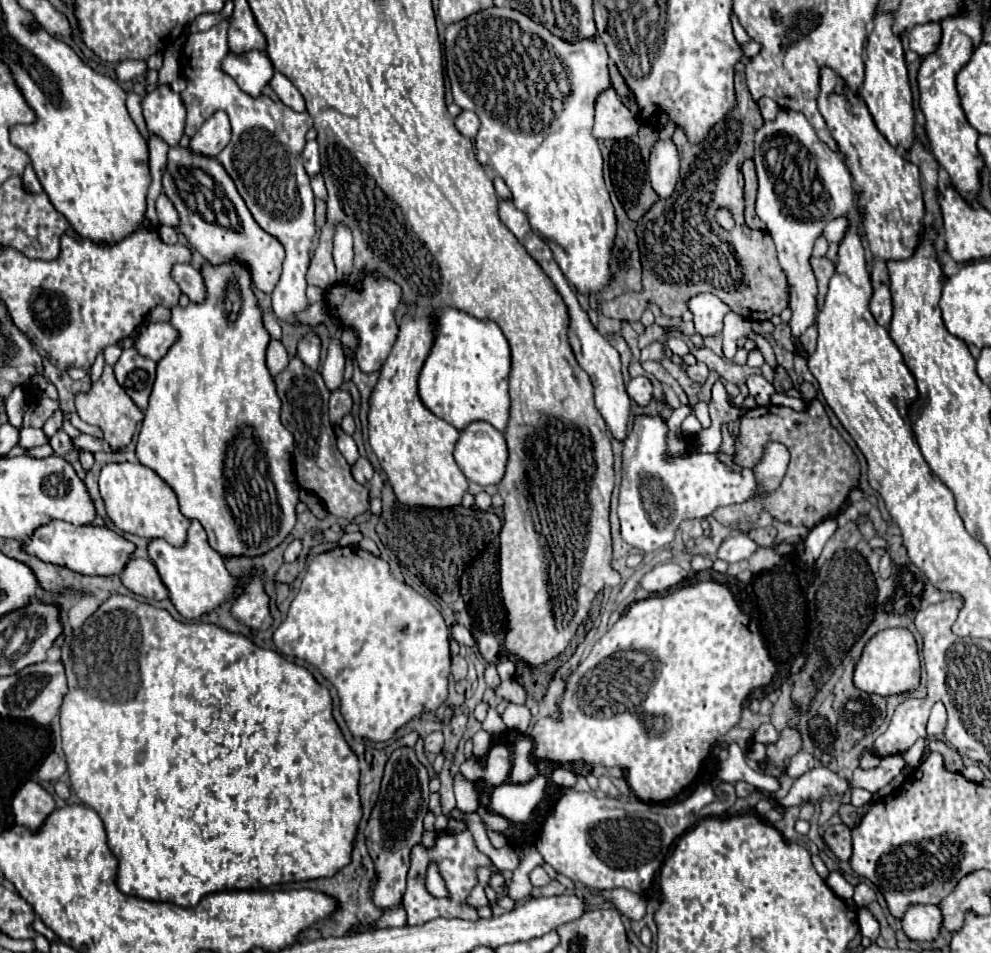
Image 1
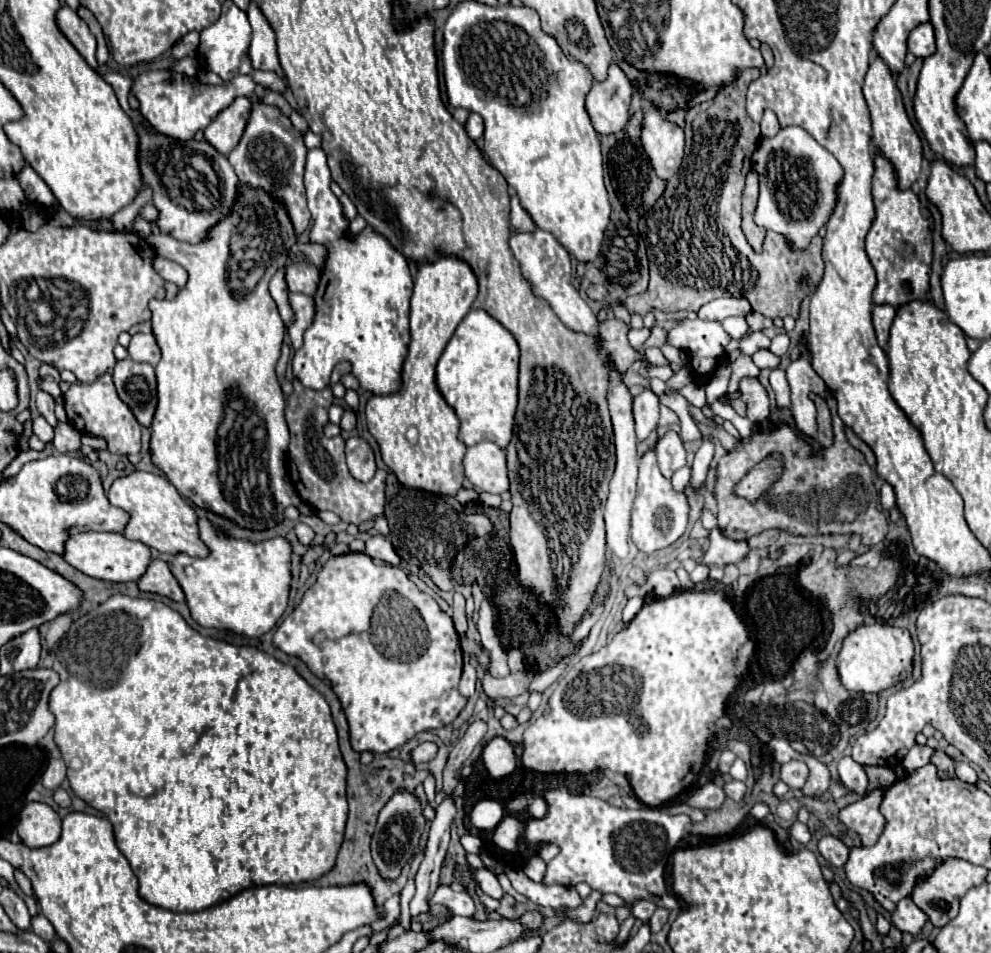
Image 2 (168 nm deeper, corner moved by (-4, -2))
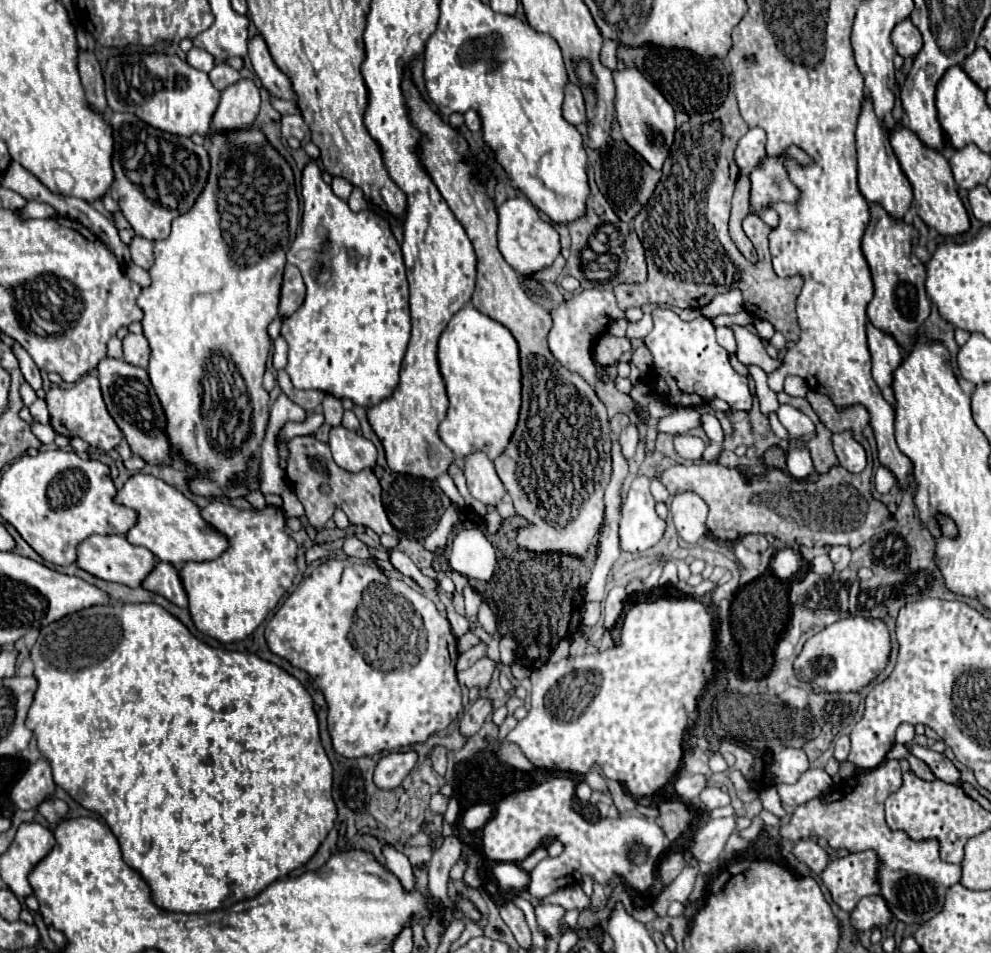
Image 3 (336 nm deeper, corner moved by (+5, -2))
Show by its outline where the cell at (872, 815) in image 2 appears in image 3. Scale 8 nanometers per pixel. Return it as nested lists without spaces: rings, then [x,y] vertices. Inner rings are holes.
[[[887,760],[879,768],[859,772],[849,780],[833,784],[831,792],[813,798],[807,804],[795,808],[791,820],[781,824],[779,834],[783,840],[799,842],[807,836],[827,838],[829,846],[839,850],[847,848],[851,854],[873,850],[879,858],[877,884],[879,894],[891,910],[893,918],[905,924],[921,924],[937,914],[945,902],[945,890],[959,882],[961,866],[947,864],[939,858],[939,846],[929,840],[911,840],[901,830],[891,830],[883,816],[883,802],[889,794],[901,788],[899,760]]]

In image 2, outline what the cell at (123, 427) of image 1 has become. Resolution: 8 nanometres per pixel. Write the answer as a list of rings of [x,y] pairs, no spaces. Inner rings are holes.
[[[104,374],[90,384],[72,384],[64,394],[64,406],[70,418],[70,424],[78,432],[88,432],[92,436],[104,436],[108,442],[108,450],[118,456],[130,456],[140,452],[140,430],[136,416],[132,410],[120,400],[116,394],[112,374]]]

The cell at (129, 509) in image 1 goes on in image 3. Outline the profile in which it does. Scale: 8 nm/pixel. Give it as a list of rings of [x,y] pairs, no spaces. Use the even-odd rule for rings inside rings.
[[[149,474],[131,476],[119,490],[117,502],[127,504],[139,514],[139,522],[129,530],[127,540],[131,544],[149,548],[159,560],[169,562],[177,568],[181,568],[181,564],[185,562],[215,560],[229,548],[229,540],[203,520],[201,510],[195,502],[191,502],[177,488],[169,486],[167,482],[155,476]]]

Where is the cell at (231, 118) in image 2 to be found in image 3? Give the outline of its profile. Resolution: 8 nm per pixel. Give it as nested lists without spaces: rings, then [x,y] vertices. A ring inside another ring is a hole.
[[[241,78],[221,92],[211,126],[221,126],[221,130],[233,130],[233,126],[251,126],[259,112],[259,104],[261,96],[257,84],[251,78]]]

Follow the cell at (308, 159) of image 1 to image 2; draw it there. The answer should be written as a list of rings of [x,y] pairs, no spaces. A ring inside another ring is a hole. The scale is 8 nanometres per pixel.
[[[320,148],[308,150],[304,186],[308,194],[308,208],[314,220],[310,228],[310,240],[328,246],[328,260],[322,270],[318,292],[314,296],[316,300],[314,322],[310,330],[306,330],[304,334],[304,346],[296,350],[292,358],[294,376],[304,386],[322,390],[330,380],[330,372],[334,364],[338,364],[340,360],[348,360],[352,362],[352,374],[358,378],[364,390],[370,390],[374,394],[396,392],[400,386],[400,370],[406,358],[406,346],[410,342],[408,308],[410,308],[410,294],[414,284],[412,284],[408,262],[380,234],[374,234],[370,228],[364,228],[356,240],[350,240],[346,236],[348,222],[342,218],[342,206],[330,190],[330,170],[326,164],[326,154]]]

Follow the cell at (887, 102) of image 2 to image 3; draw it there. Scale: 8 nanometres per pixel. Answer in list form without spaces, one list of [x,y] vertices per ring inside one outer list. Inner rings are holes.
[[[865,98],[863,102],[863,110],[861,110],[859,124],[857,124],[857,154],[859,154],[859,170],[857,170],[859,192],[869,204],[879,204],[891,218],[901,220],[913,202],[911,184],[905,178],[889,146],[889,138],[883,132],[883,124],[877,122],[877,116],[873,114],[873,106],[869,106],[869,98]]]

